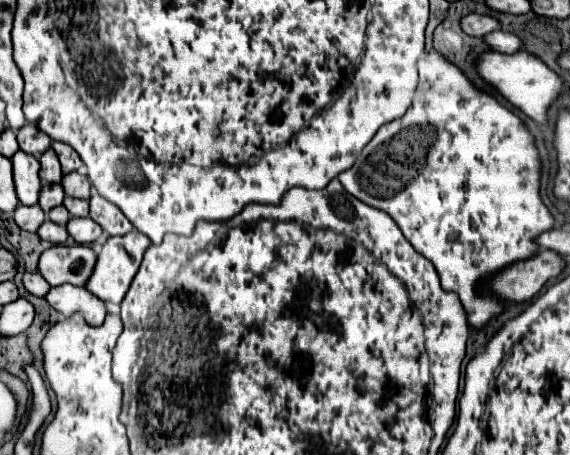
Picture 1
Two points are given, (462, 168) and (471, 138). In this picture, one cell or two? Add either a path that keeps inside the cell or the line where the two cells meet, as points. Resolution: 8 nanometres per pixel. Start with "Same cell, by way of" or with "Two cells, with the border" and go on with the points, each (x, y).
Same cell, by way of (467, 153)

